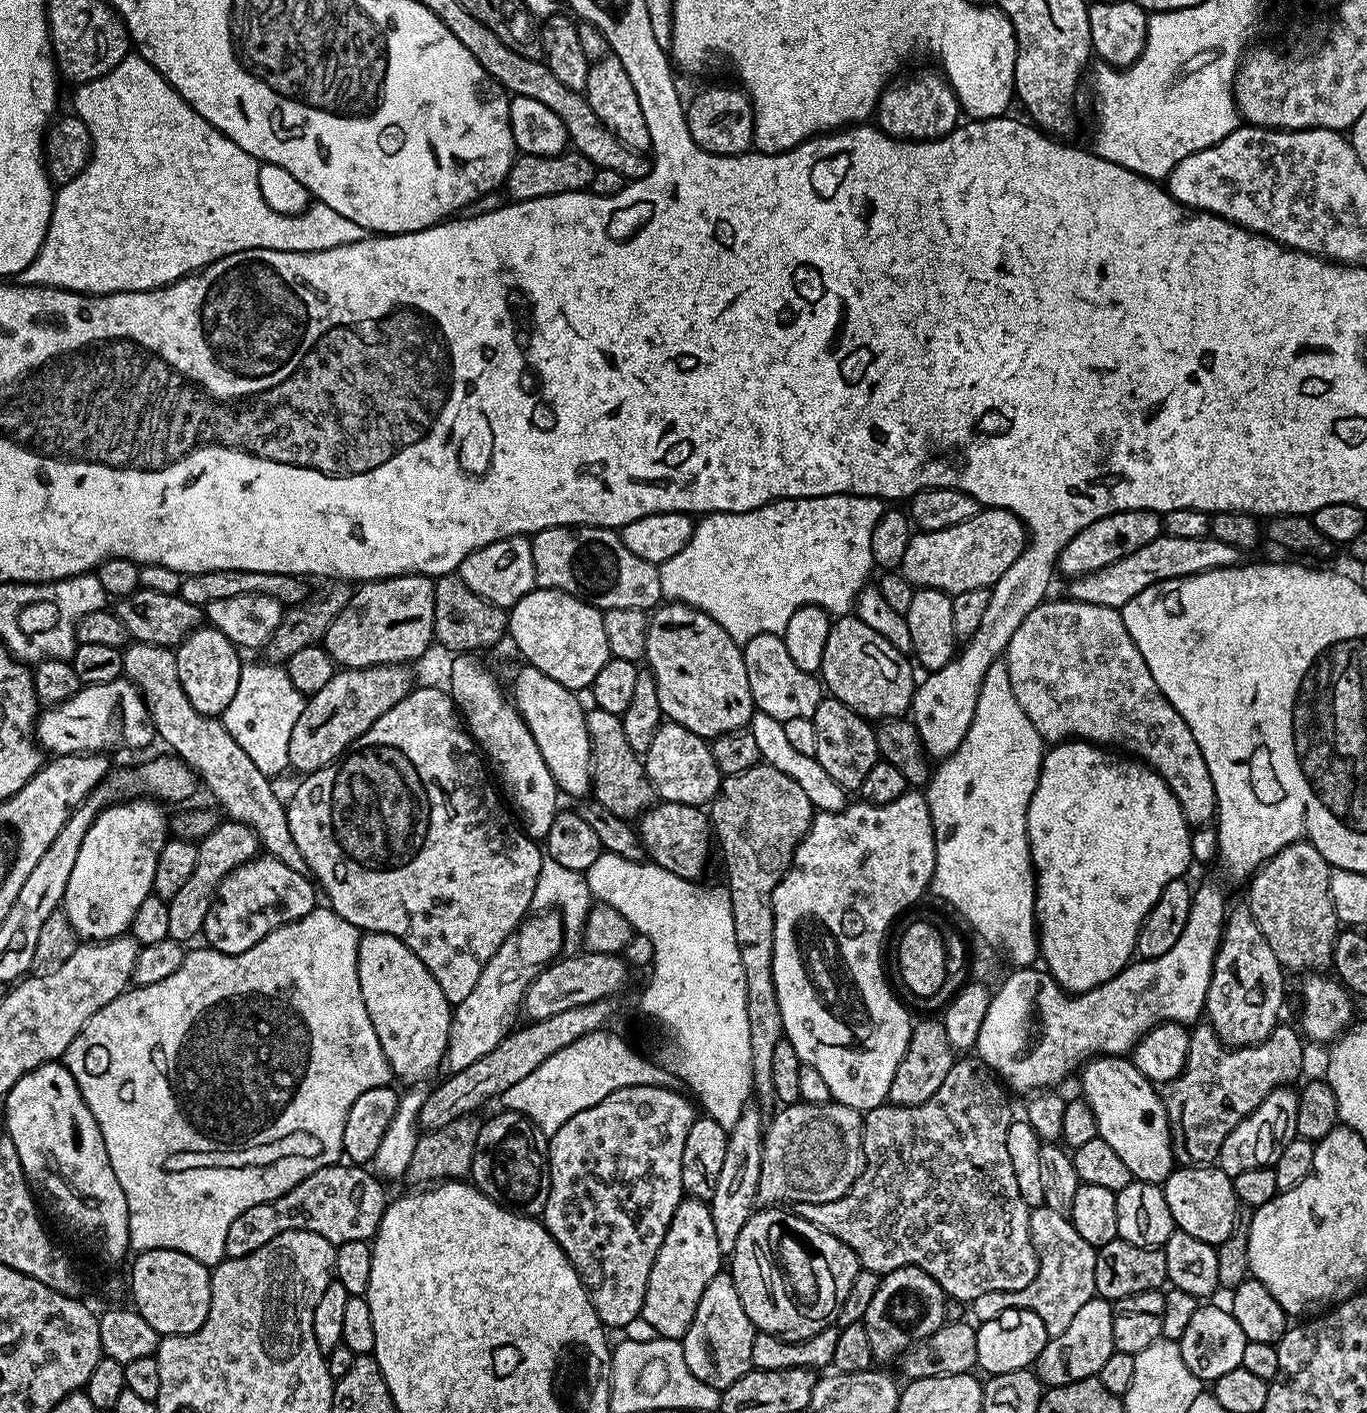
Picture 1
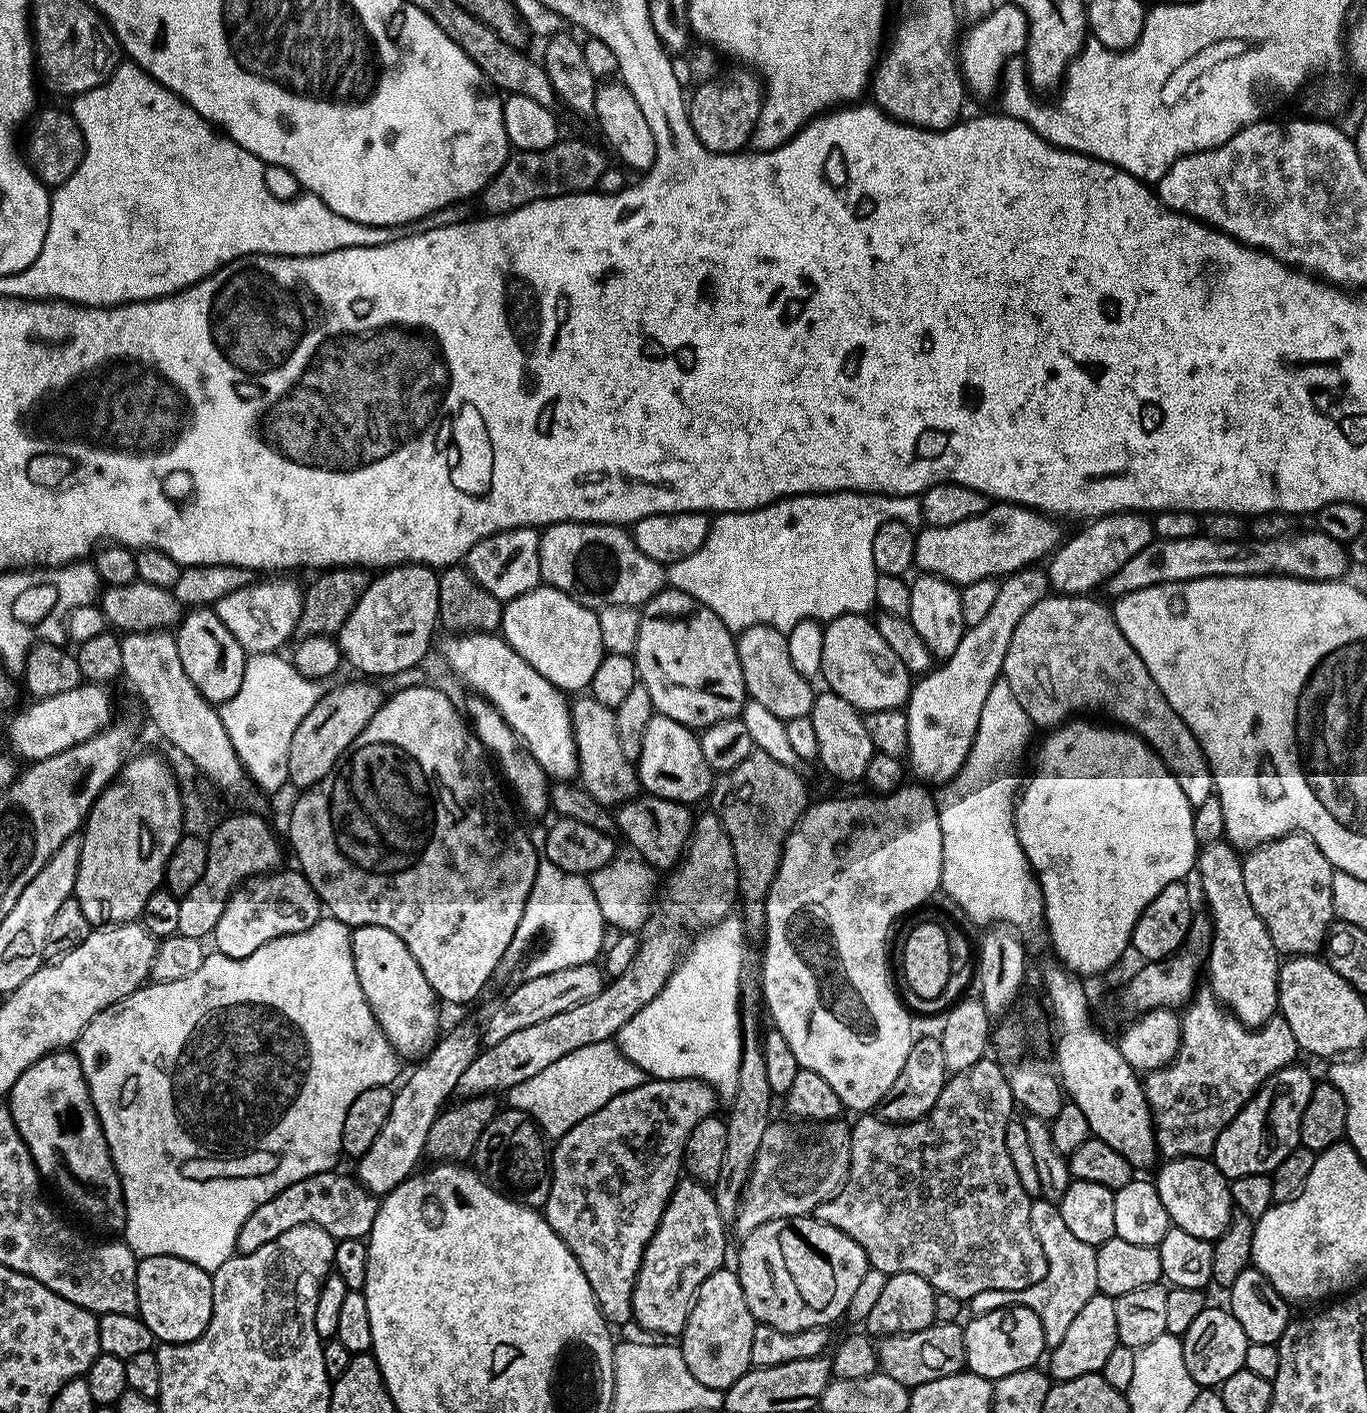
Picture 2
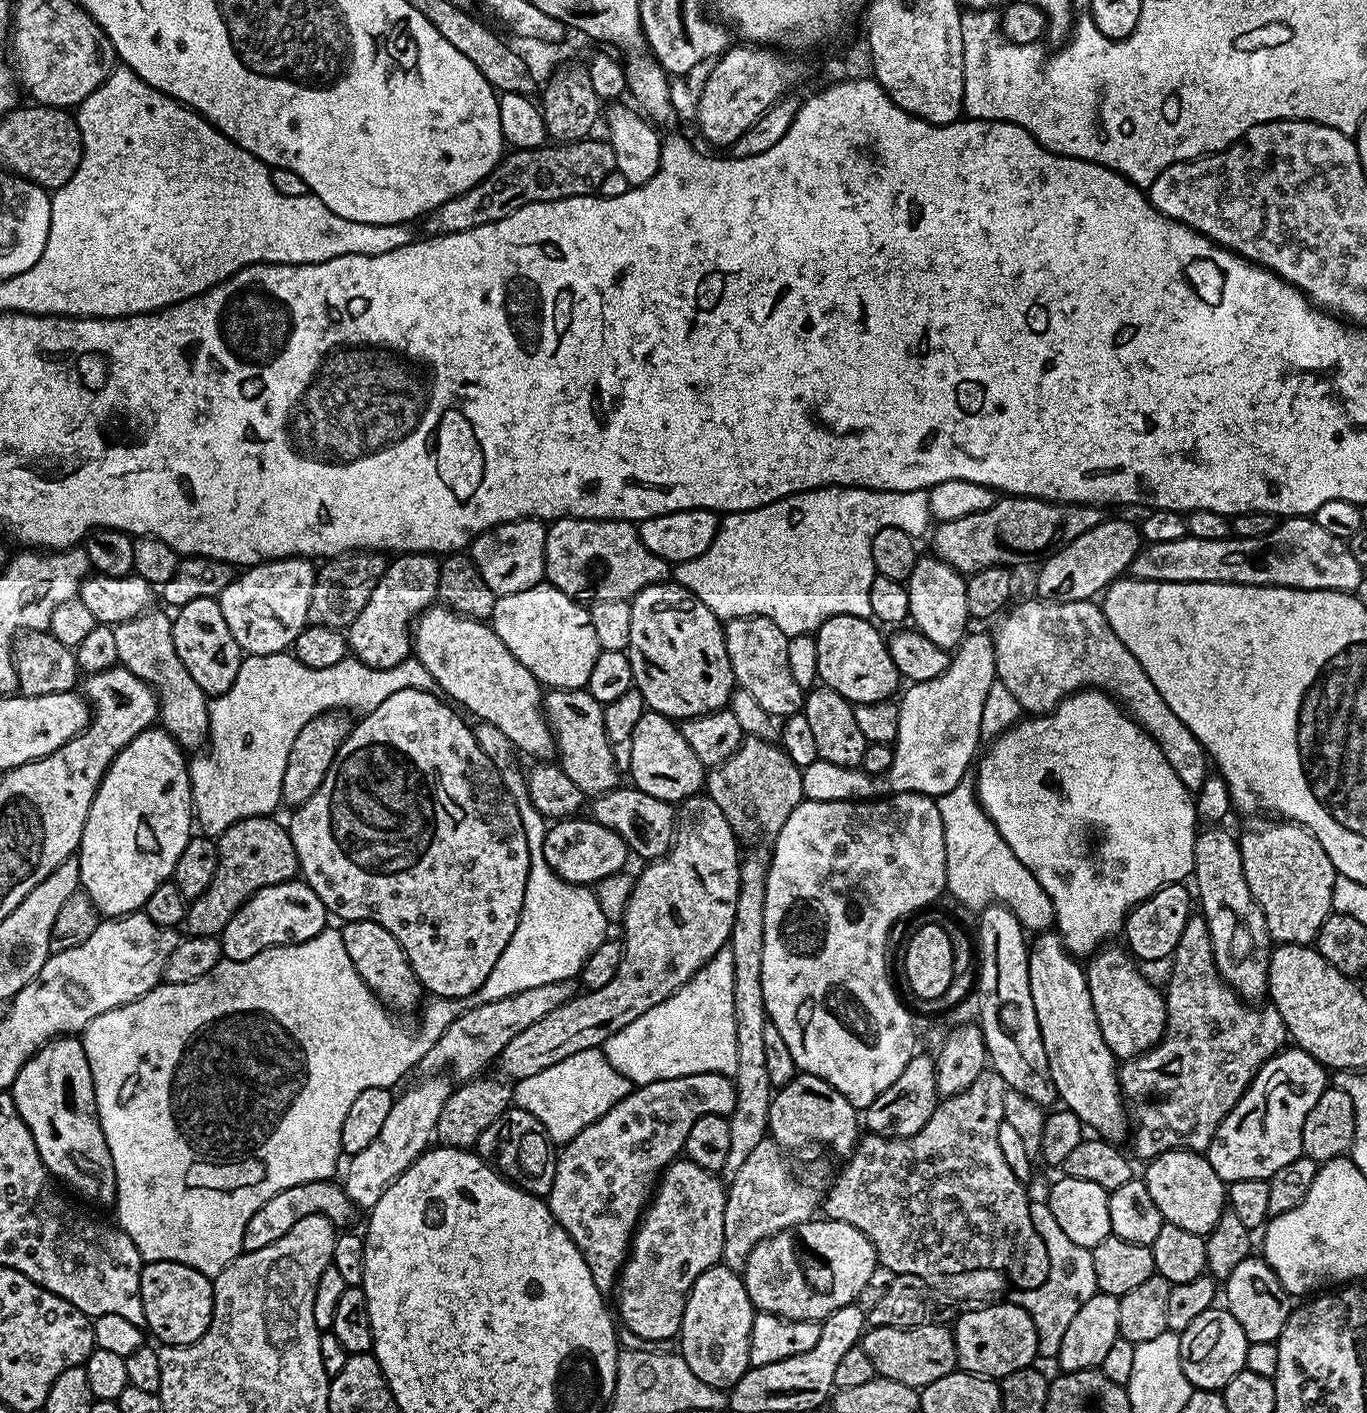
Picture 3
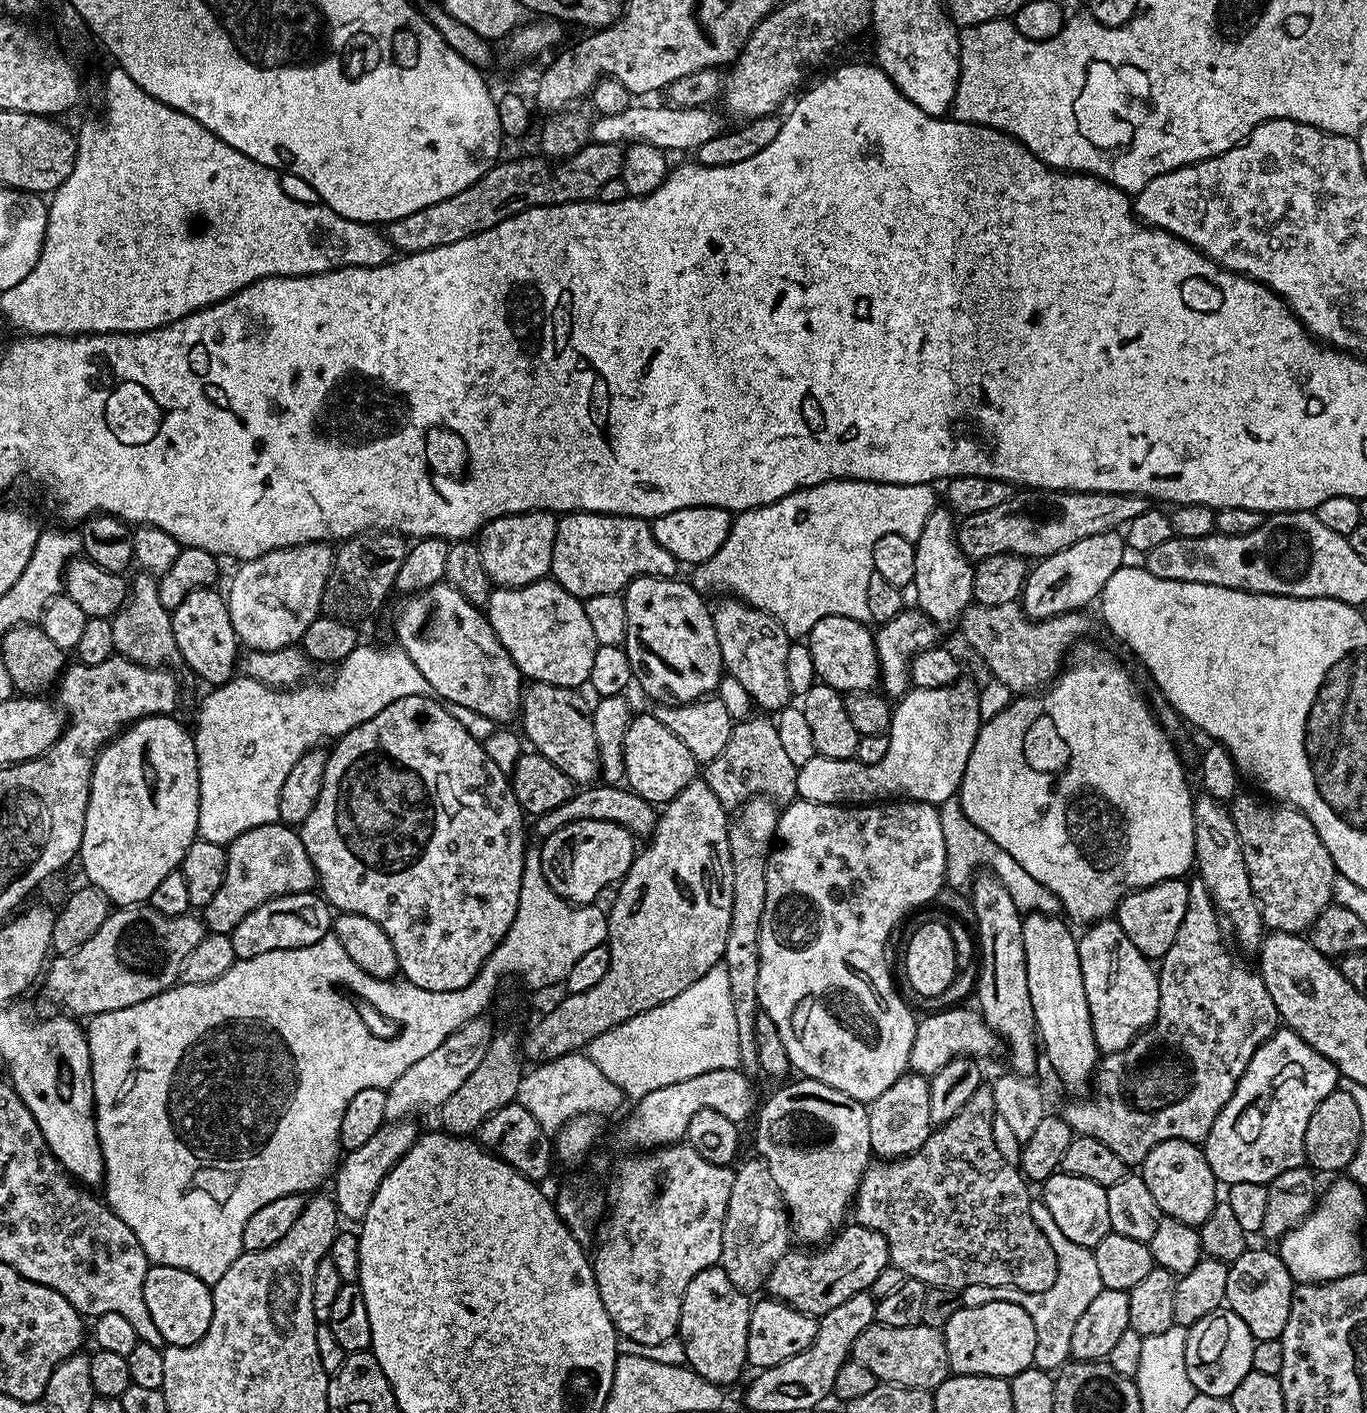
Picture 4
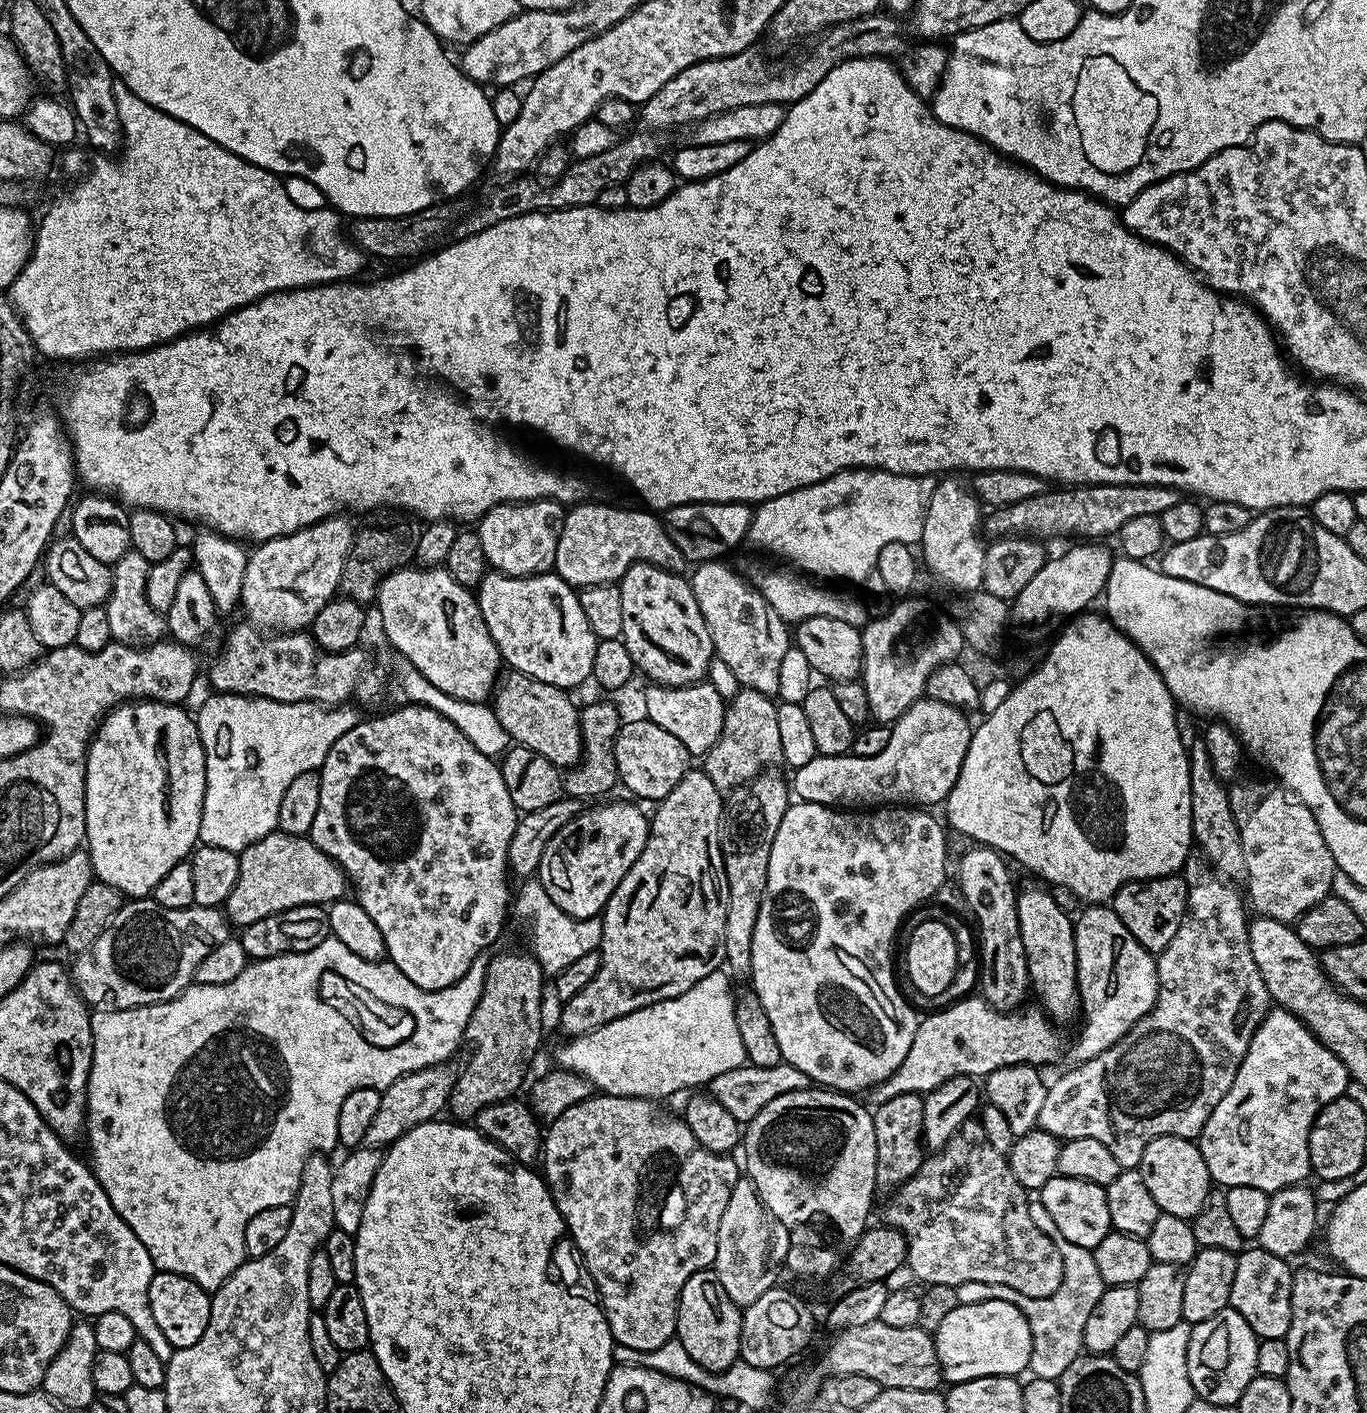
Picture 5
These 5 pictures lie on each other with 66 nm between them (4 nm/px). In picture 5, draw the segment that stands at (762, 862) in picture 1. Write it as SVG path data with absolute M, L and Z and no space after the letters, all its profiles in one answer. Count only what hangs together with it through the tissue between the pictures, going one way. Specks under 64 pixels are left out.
M741 688L738 695L727 701L718 742L702 757L702 770L721 790L739 788L760 775L769 766L782 761L782 737L778 734L777 701L753 688Z

